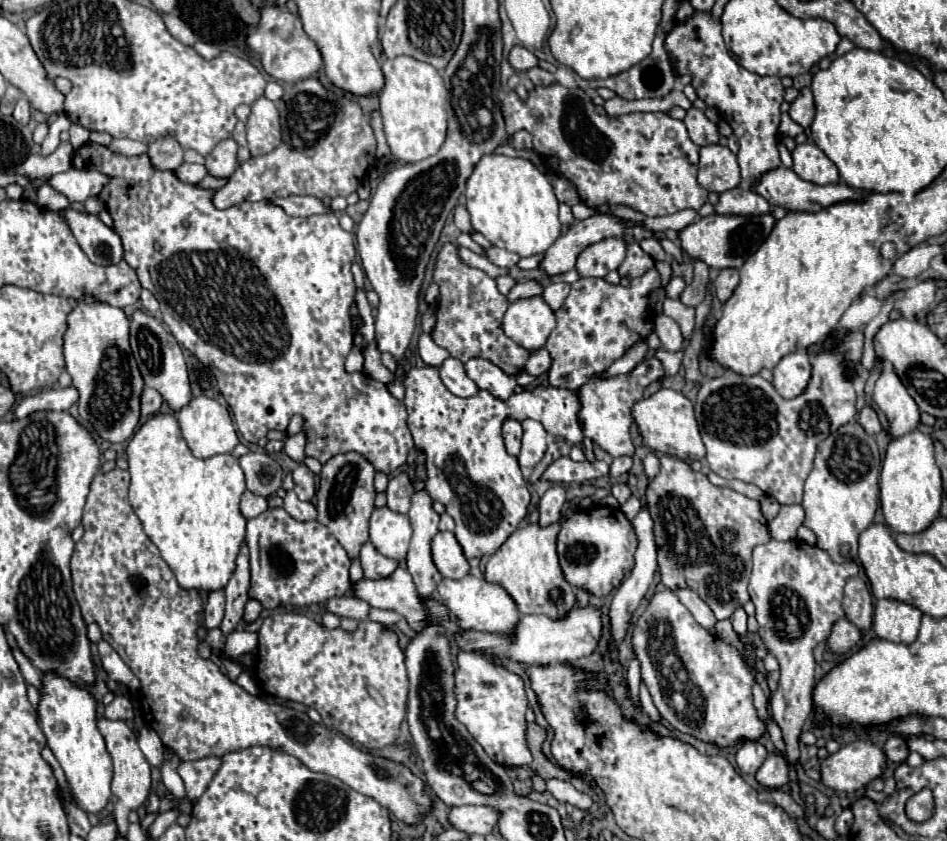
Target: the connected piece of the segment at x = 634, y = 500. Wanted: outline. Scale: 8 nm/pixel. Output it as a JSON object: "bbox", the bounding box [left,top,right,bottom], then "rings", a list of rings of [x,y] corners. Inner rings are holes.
{"bbox":[621,496,641,521],"rings":[[[631,496],[627,500],[627,503],[625,503],[623,507],[621,507],[621,511],[623,511],[625,515],[627,515],[627,519],[629,519],[629,521],[633,521],[633,519],[637,517],[637,514],[641,510],[641,508],[641,501],[637,497]]]}

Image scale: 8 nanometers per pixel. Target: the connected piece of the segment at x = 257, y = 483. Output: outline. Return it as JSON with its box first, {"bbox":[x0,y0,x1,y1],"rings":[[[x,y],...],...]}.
{"bbox":[241,453,283,497],"rings":[[[247,453],[241,457],[241,469],[247,479],[247,489],[261,497],[271,497],[283,479],[283,471],[277,461],[267,453]]]}

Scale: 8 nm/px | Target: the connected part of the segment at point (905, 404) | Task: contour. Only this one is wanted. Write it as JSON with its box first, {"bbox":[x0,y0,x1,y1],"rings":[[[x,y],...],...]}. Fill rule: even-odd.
{"bbox":[873,367,921,439],"rings":[[[889,367],[885,369],[887,371],[883,371],[875,383],[873,399],[879,405],[879,409],[887,415],[889,437],[897,439],[901,435],[907,435],[909,431],[915,431],[921,425],[919,407],[895,375],[895,371],[891,371]]]}

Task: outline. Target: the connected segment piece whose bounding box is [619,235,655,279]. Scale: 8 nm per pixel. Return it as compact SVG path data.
M623 235L621 239L623 239L623 241L627 243L627 247L629 247L629 255L625 257L625 261L623 261L621 267L619 267L619 275L621 275L621 277L627 277L627 275L629 275L629 279L641 277L645 271L649 271L649 269L655 267L653 257L647 255L635 239L631 239L629 235Z

